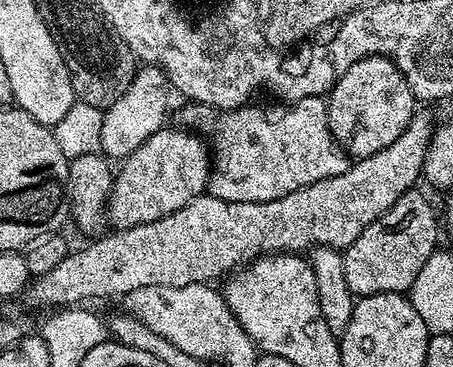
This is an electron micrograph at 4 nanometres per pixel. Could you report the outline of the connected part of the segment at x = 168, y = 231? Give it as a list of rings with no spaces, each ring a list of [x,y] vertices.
[[[420,109],[413,115],[410,125],[406,125],[402,137],[394,141],[394,145],[378,149],[378,153],[365,159],[356,159],[342,173],[319,179],[302,189],[294,189],[294,193],[286,193],[286,197],[265,203],[231,203],[205,193],[158,221],[116,229],[111,232],[113,235],[93,238],[89,247],[84,247],[81,251],[69,250],[68,255],[62,257],[61,263],[50,269],[50,273],[35,276],[26,291],[28,303],[32,307],[67,309],[73,305],[87,304],[87,299],[104,299],[107,295],[123,297],[145,285],[211,284],[216,281],[212,279],[223,280],[261,256],[304,253],[314,247],[349,247],[354,237],[366,229],[366,225],[382,217],[382,213],[386,213],[386,209],[390,209],[398,197],[417,186],[424,170],[426,149],[433,130],[434,119],[424,109]]]

